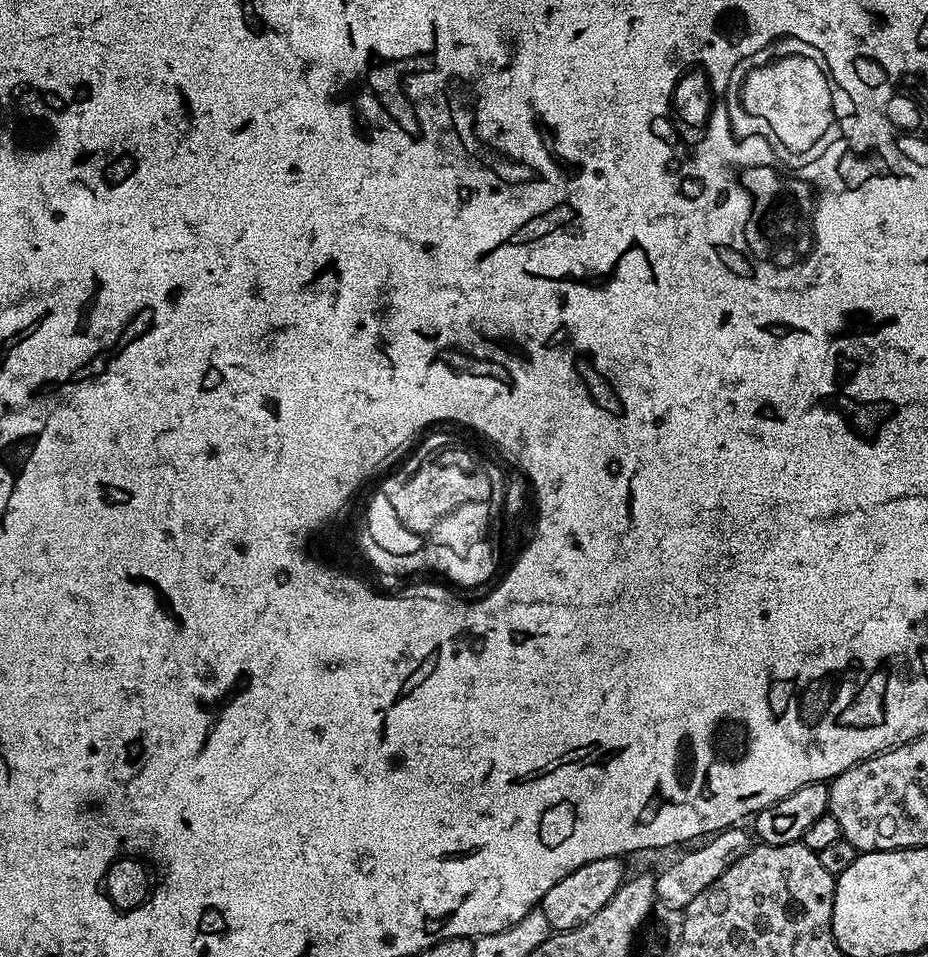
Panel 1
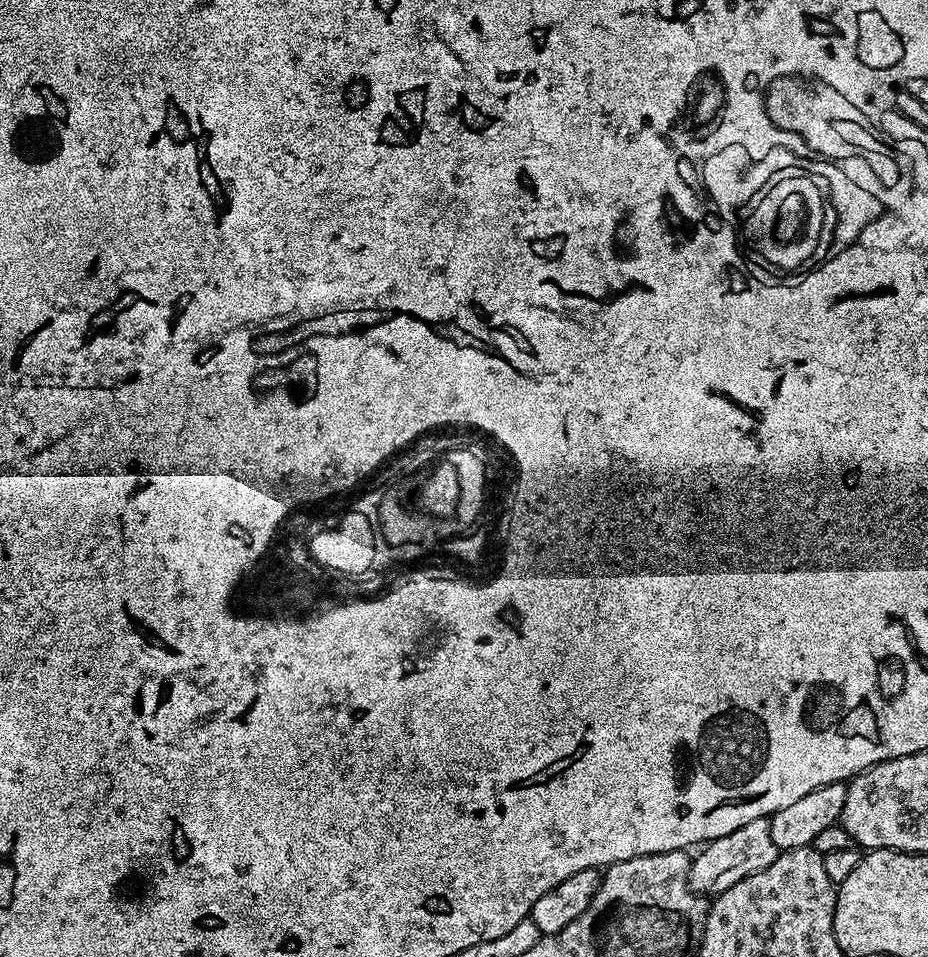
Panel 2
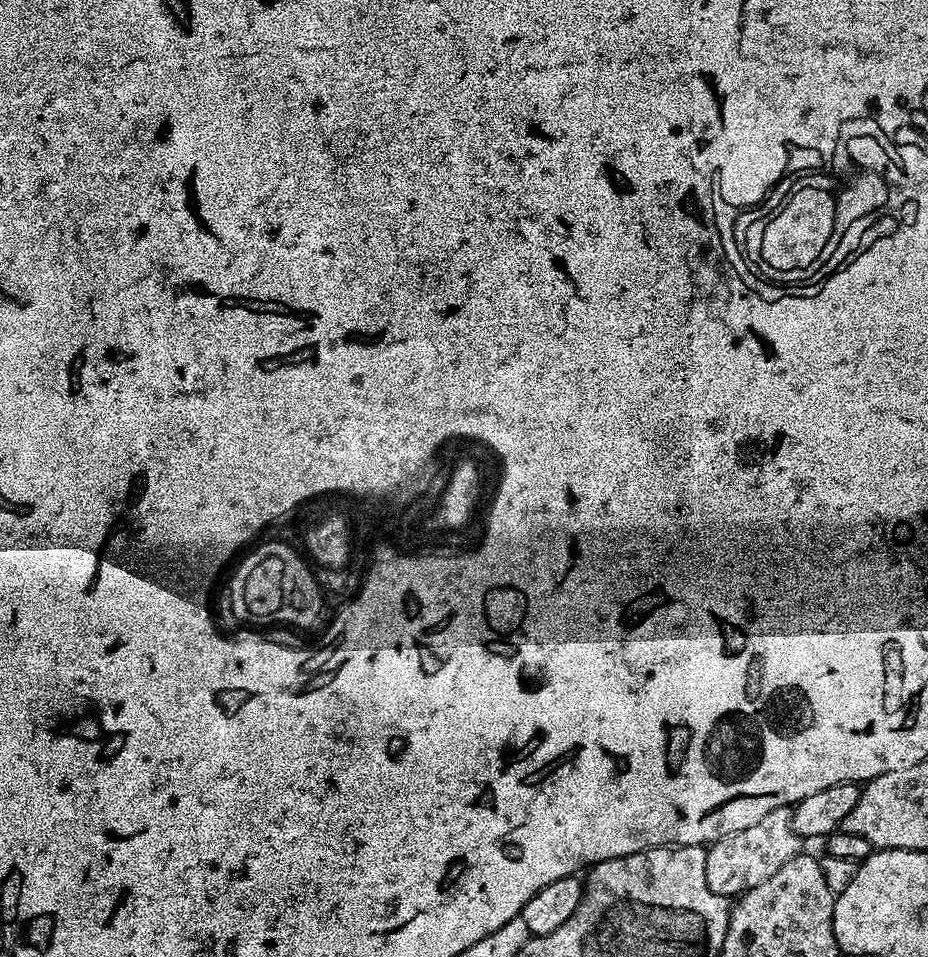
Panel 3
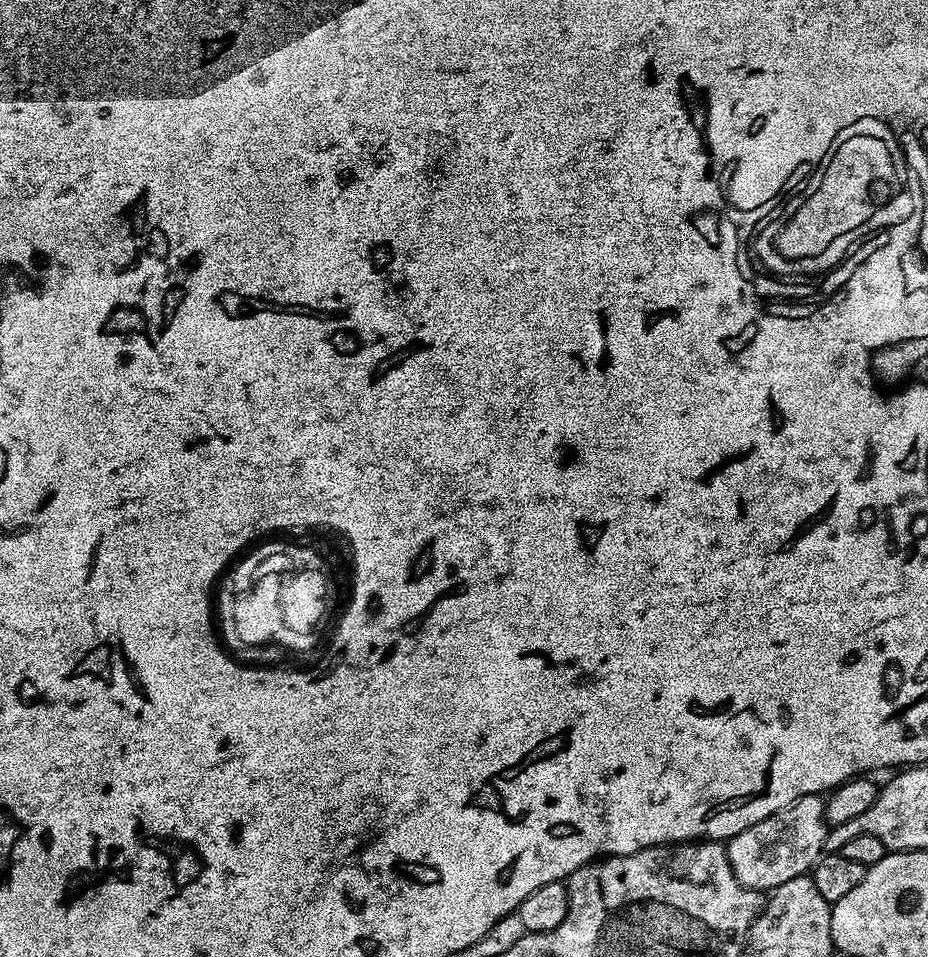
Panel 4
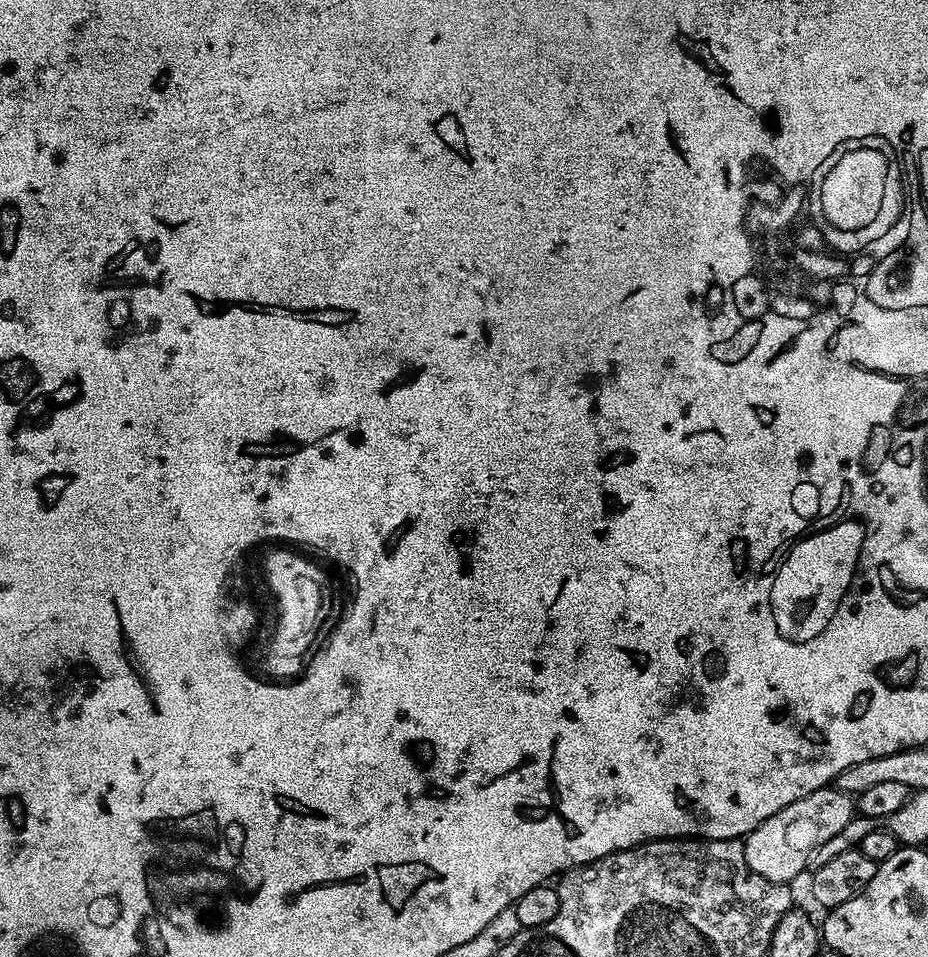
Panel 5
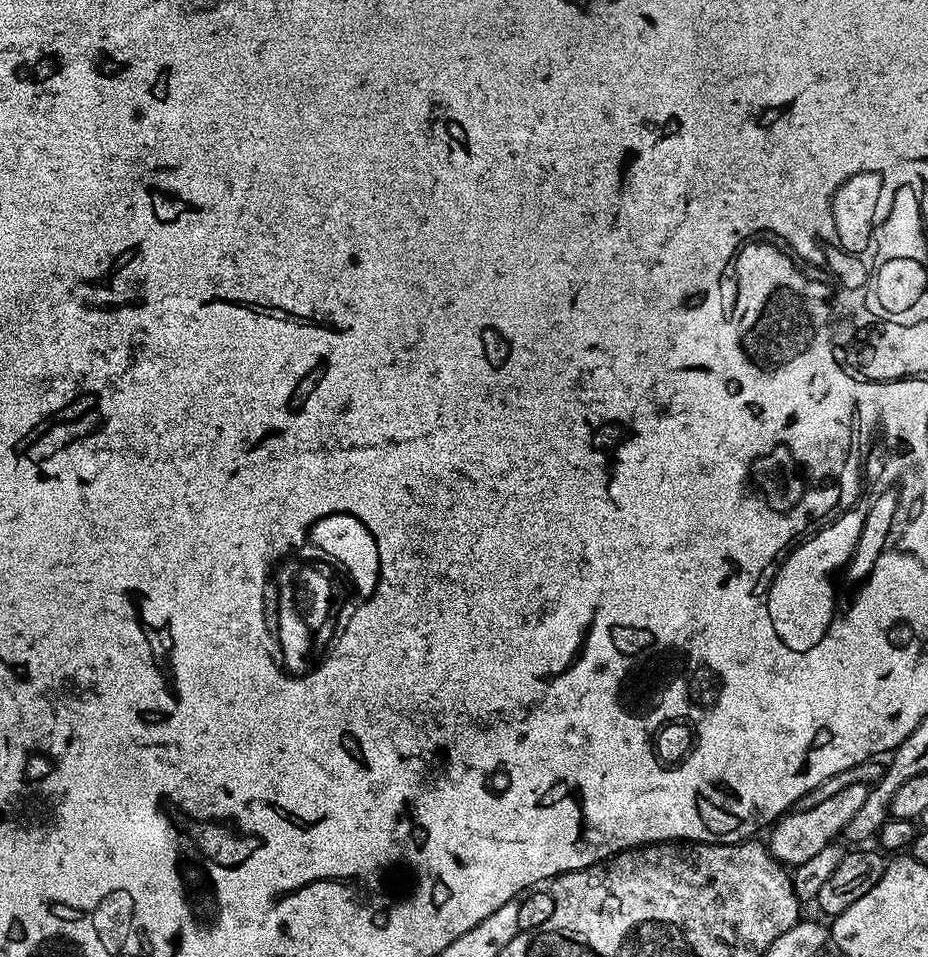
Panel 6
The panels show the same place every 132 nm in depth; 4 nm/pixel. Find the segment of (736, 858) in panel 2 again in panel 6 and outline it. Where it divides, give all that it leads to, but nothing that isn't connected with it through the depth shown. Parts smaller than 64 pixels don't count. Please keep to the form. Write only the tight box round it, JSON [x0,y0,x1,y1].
[766,783,868,866]

